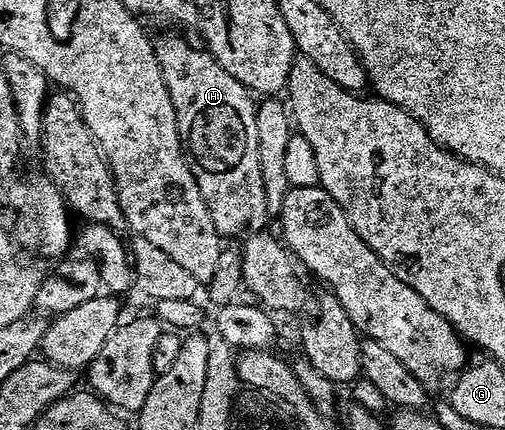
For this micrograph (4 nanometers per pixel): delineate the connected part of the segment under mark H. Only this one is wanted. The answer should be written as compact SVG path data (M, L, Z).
M168 30L172 32L164 32L160 37L155 37L154 47L156 49L156 57L158 58L158 66L162 70L162 78L166 82L166 90L170 90L170 102L174 106L174 114L176 115L176 125L178 126L178 134L180 135L181 145L189 159L188 165L194 174L194 178L198 182L198 190L202 194L202 198L206 202L206 206L210 210L210 218L214 218L214 226L220 232L221 237L236 236L243 228L248 228L251 224L256 224L264 216L264 208L266 209L266 197L264 195L264 179L262 178L262 166L260 165L260 155L258 154L258 122L256 121L256 104L248 89L242 86L242 82L238 82L238 78L234 78L230 74L226 74L226 70L222 70L222 66L212 57L212 53L203 47L195 48L190 41L184 36L179 36L179 31Z

